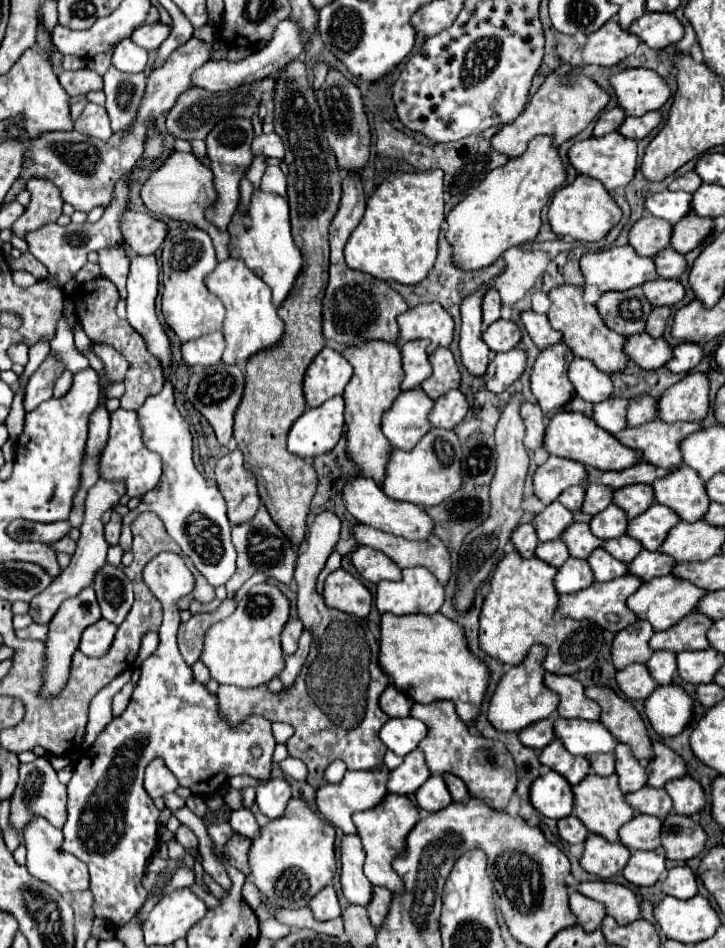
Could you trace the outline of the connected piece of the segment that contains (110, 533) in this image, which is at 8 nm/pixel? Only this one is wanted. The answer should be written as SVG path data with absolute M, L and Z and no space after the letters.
M112 512L112 518L110 518L110 522L106 524L106 540L108 540L108 544L118 544L118 538L120 538L120 524L122 524L122 516L120 514L116 514L116 512Z

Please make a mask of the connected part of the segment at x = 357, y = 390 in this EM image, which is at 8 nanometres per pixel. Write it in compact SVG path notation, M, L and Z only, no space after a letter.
M370 340L368 344L360 346L346 346L342 356L352 364L354 374L344 388L344 402L346 402L346 426L348 426L348 454L360 466L364 476L374 478L378 484L384 480L384 468L390 454L390 444L386 436L380 432L380 416L386 408L392 406L392 400L400 394L402 382L402 360L400 348L396 344L388 344L382 340Z

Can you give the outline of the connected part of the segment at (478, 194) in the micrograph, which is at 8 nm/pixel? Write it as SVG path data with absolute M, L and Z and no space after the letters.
M532 138L522 156L492 170L472 194L450 210L446 240L452 246L452 264L464 272L476 272L494 264L508 248L536 240L540 212L564 180L566 170L558 150L552 146L552 138Z

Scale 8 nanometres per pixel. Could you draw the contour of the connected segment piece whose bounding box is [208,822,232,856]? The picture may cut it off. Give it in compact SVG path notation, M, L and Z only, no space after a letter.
M216 822L214 826L208 828L208 834L212 836L216 844L216 852L222 856L222 846L228 842L228 836L232 836L232 828L228 822Z

